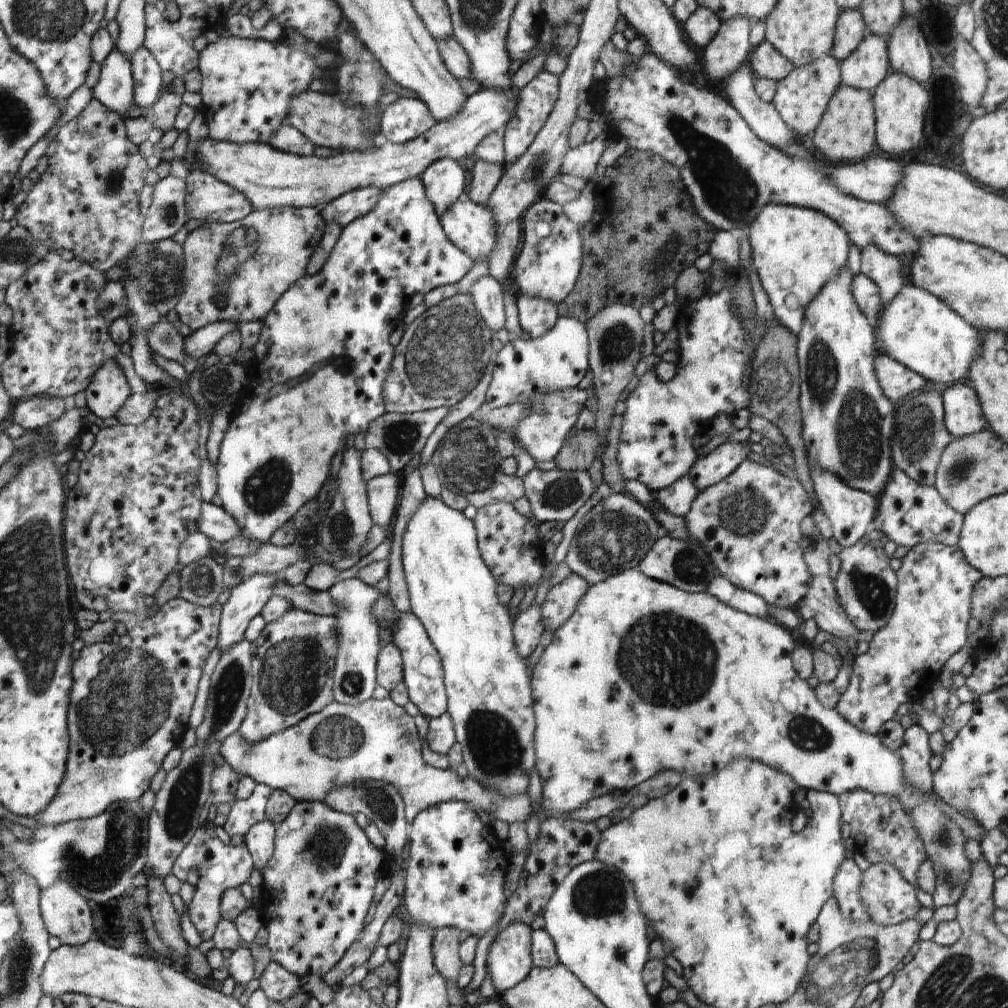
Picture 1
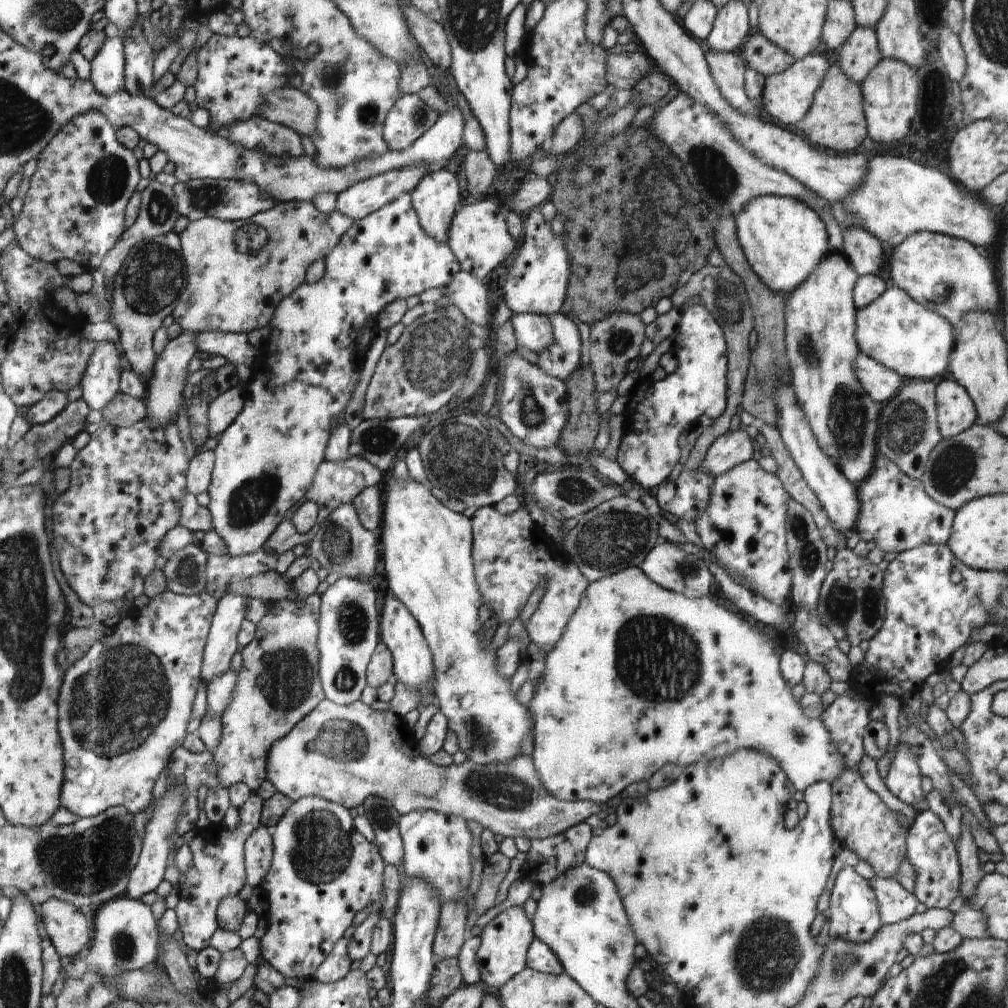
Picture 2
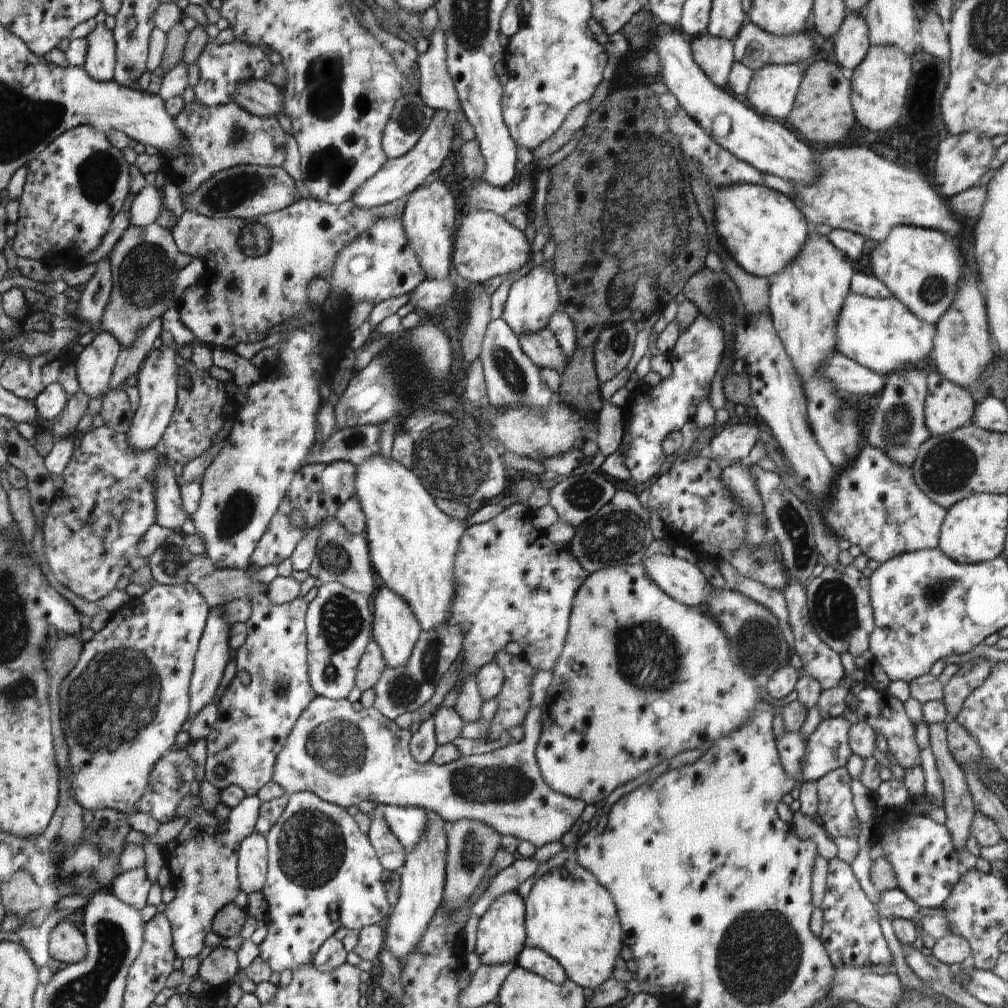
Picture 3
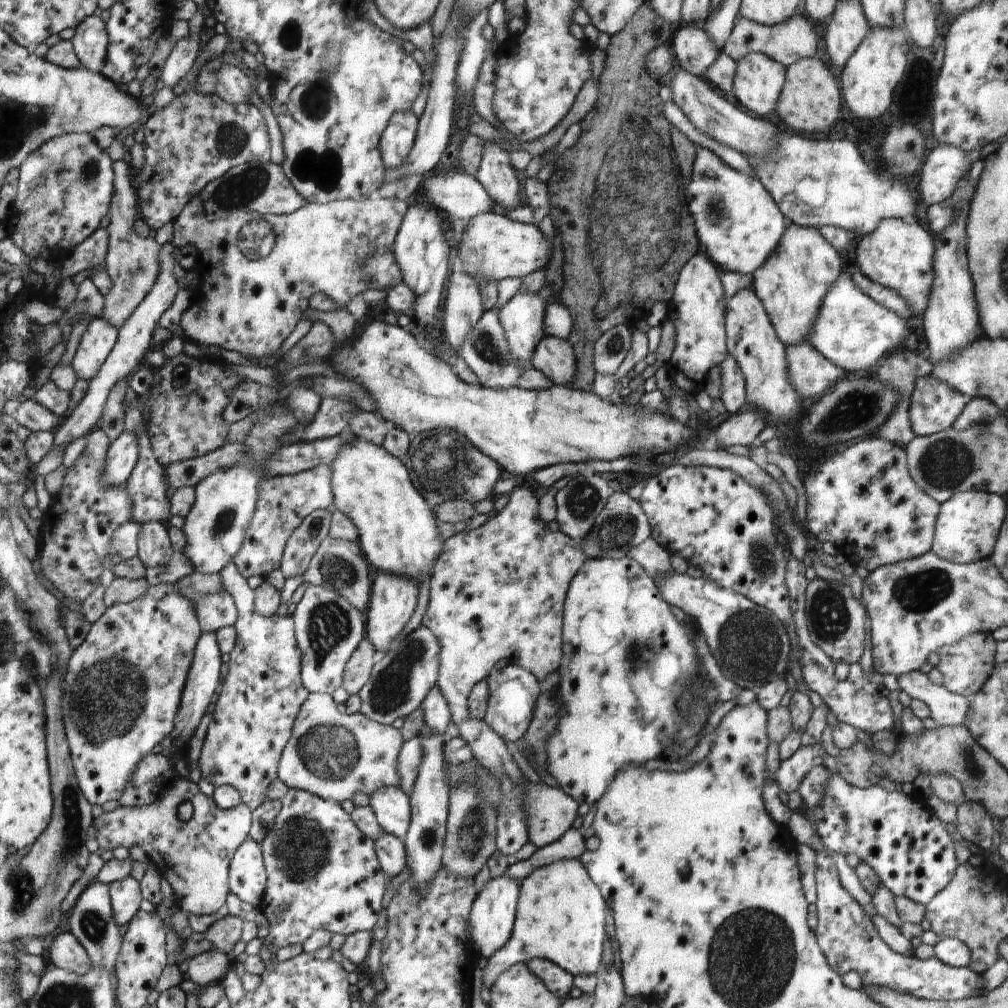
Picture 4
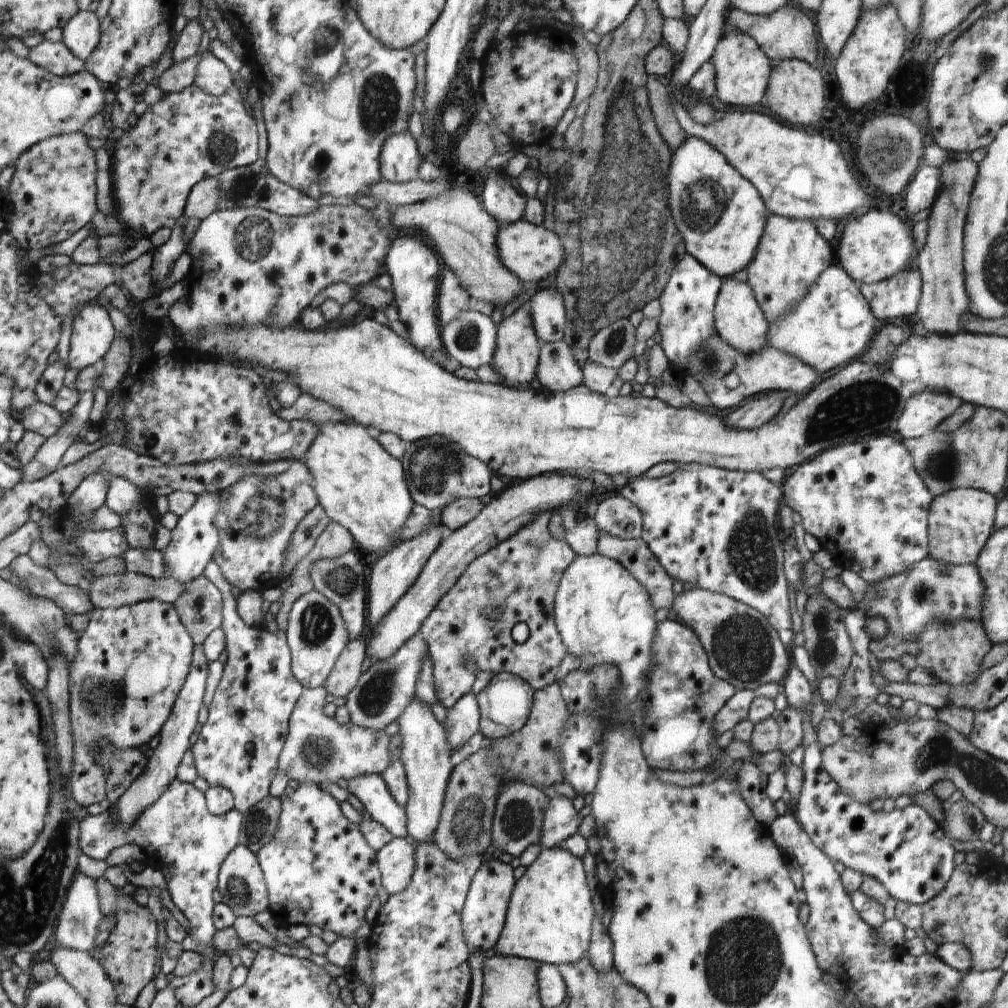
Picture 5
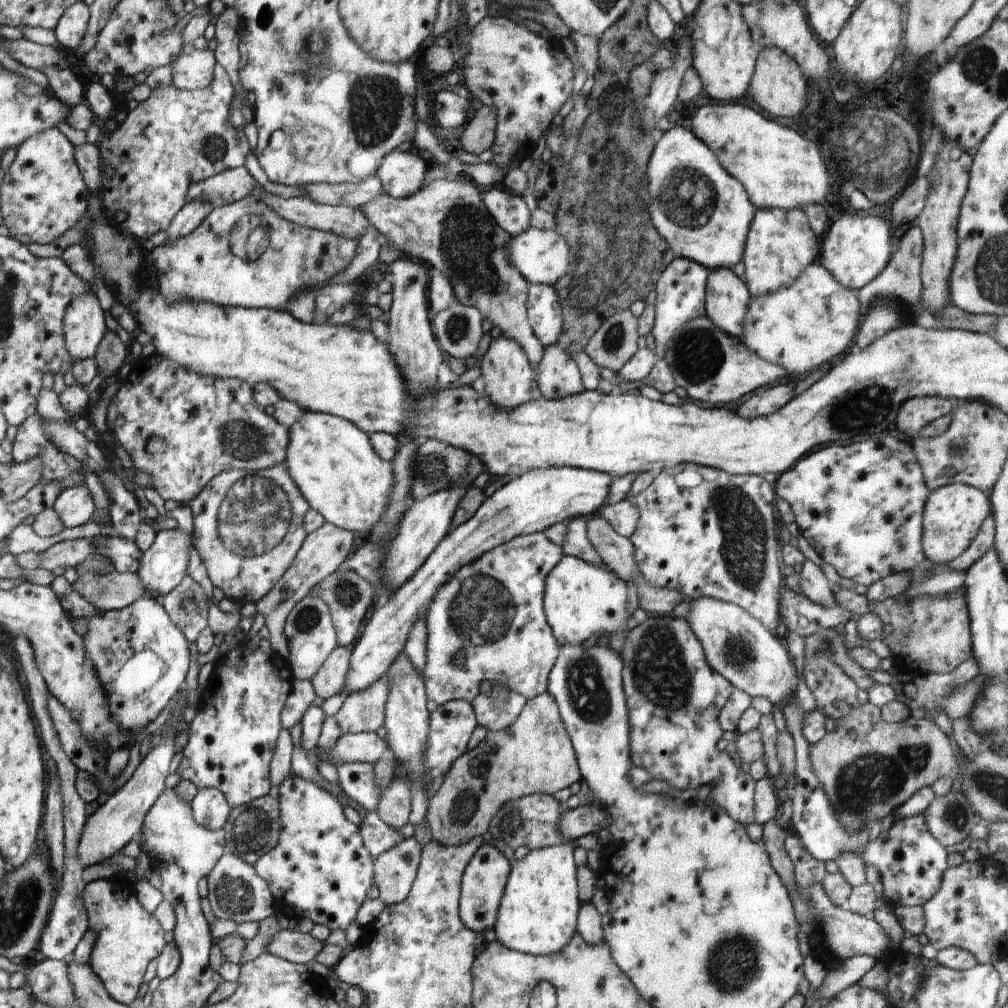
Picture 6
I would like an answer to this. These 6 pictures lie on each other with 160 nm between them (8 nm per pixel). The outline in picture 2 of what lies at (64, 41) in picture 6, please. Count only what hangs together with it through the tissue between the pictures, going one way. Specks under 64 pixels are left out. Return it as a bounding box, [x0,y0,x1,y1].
[90,36,125,96]

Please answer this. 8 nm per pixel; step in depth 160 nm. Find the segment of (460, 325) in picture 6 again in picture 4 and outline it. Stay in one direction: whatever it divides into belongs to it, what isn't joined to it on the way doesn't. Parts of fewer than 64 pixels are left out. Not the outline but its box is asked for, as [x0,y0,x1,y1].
[460,310,525,390]

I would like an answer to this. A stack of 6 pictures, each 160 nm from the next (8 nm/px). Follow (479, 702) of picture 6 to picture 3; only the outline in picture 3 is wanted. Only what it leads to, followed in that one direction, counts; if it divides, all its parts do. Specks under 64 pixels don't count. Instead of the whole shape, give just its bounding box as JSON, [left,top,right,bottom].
[487,650,535,742]

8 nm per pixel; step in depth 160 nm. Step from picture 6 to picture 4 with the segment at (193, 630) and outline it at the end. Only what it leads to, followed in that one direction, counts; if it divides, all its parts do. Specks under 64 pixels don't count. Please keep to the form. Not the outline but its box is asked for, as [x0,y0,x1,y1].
[193,590,238,633]

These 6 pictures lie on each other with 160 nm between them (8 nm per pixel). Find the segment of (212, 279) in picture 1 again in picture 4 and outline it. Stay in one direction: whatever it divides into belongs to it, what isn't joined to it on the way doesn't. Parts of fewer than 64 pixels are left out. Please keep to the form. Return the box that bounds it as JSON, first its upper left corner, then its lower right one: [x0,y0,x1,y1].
[171,196,409,359]

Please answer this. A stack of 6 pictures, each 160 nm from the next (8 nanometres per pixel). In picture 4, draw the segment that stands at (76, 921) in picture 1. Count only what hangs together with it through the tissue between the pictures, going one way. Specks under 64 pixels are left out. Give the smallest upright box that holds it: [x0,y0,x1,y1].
[49,934,91,974]

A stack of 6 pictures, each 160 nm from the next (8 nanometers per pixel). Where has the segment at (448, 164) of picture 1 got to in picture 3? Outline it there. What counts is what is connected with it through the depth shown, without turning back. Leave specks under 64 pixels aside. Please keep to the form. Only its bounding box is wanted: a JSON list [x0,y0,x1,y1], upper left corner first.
[401,180,456,281]

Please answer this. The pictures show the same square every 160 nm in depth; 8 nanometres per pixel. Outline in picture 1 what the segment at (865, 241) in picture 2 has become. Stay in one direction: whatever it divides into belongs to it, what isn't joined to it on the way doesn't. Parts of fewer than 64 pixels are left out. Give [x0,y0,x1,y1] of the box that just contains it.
[860,246,904,310]

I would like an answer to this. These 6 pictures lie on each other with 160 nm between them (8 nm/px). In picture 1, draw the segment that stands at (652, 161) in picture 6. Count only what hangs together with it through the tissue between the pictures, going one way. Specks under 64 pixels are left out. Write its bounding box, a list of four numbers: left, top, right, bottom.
[748,204,853,336]

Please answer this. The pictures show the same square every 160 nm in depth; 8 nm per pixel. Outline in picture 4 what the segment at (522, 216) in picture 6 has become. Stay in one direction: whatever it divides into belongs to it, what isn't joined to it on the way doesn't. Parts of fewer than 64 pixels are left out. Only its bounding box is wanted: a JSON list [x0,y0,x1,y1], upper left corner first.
[476,141,520,213]

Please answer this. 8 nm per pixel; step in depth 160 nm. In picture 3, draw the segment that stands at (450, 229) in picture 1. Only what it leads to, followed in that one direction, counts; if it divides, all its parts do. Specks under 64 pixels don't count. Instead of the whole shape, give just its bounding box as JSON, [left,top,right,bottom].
[454,210,530,285]

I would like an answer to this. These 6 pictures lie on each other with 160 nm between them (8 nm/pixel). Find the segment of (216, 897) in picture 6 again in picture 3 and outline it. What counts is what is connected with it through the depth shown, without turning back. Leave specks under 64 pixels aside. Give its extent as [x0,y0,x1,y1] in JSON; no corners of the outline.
[238,832,268,895]

